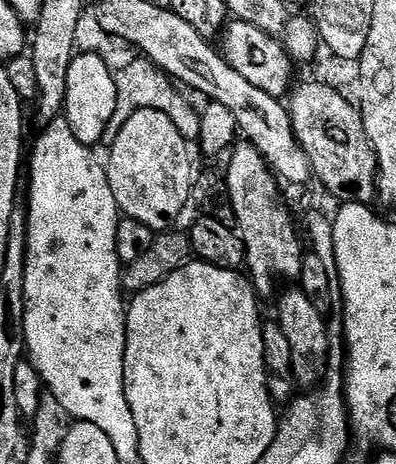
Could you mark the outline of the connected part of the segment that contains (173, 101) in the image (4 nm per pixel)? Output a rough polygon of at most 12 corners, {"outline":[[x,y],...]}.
{"outline":[[146,59],[115,73],[117,111],[103,141],[117,139],[138,109],[160,109],[189,143],[200,110]]}

